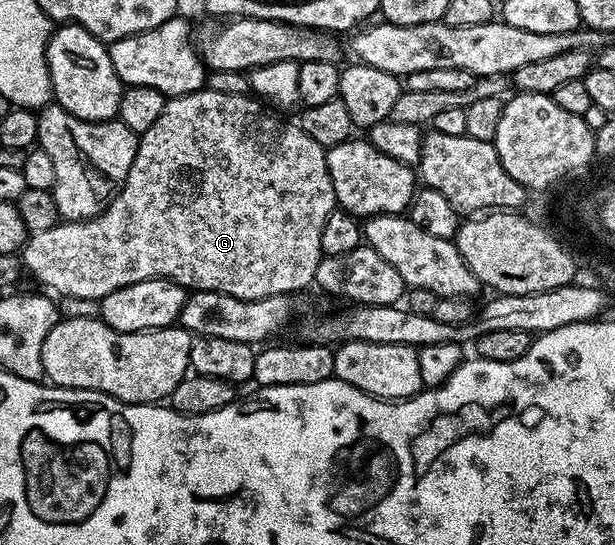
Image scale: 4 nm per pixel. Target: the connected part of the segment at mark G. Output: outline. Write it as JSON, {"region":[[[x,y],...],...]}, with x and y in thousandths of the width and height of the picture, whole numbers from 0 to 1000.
{"region":[[[330,163],[319,171],[272,180],[267,207],[254,215],[254,229],[247,229],[247,237],[241,237],[228,250],[221,295],[215,295],[215,310],[208,317],[205,338],[187,358],[177,380],[153,402],[141,402],[132,409],[98,406],[72,428],[49,431],[33,462],[37,492],[47,503],[50,497],[72,525],[83,527],[75,530],[83,536],[94,534],[96,543],[150,545],[161,552],[189,530],[202,530],[202,523],[221,523],[221,516],[236,512],[278,512],[281,519],[291,519],[294,527],[304,530],[356,534],[385,549],[434,549],[444,541],[472,541],[480,538],[478,534],[494,532],[498,525],[502,528],[511,516],[514,486],[520,486],[525,472],[520,420],[527,420],[533,391],[546,383],[543,341],[530,301],[532,272],[507,259],[501,244],[488,239],[483,224],[463,226],[444,209],[450,211],[405,172],[379,174]]]}

